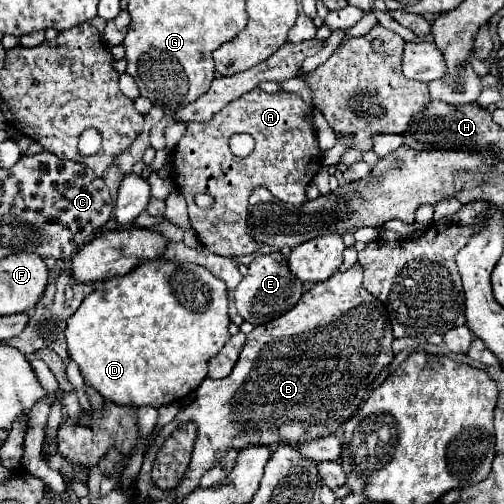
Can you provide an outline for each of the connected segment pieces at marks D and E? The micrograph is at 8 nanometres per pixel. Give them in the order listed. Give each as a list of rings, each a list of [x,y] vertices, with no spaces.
[[[153,260],[153,262],[143,262],[141,266],[137,266],[135,270],[131,270],[125,276],[113,276],[111,280],[99,282],[97,288],[83,300],[83,304],[79,306],[79,310],[67,320],[67,328],[65,328],[65,338],[67,338],[67,348],[69,348],[69,356],[73,362],[77,362],[85,384],[93,386],[103,398],[119,404],[119,406],[133,406],[133,408],[141,408],[141,406],[165,406],[165,404],[175,404],[185,400],[207,376],[207,366],[209,360],[225,346],[225,342],[229,340],[229,308],[227,308],[227,286],[223,280],[219,280],[217,276],[213,276],[207,268],[197,266],[197,264],[189,264],[189,262],[175,262],[175,260]]]
[[[271,252],[265,256],[257,256],[249,264],[249,274],[241,280],[241,284],[235,290],[235,304],[243,320],[249,320],[251,324],[259,326],[289,312],[299,302],[301,294],[303,282],[291,276],[291,270],[287,268],[287,258],[281,252]]]

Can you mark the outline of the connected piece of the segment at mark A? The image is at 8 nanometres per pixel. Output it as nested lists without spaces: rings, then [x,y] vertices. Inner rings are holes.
[[[253,88],[251,92],[245,92],[243,96],[239,96],[235,102],[229,102],[209,122],[187,124],[183,138],[179,140],[177,148],[171,154],[171,180],[187,200],[189,220],[191,220],[193,230],[197,232],[197,238],[213,254],[239,258],[245,254],[253,254],[261,248],[261,244],[255,240],[255,236],[247,224],[247,200],[249,200],[251,190],[255,186],[267,188],[275,198],[279,198],[281,202],[293,204],[293,206],[301,206],[303,202],[307,202],[305,188],[309,186],[313,176],[323,166],[323,152],[319,148],[311,116],[313,116],[313,108],[309,104],[305,104],[305,100],[295,92],[283,92],[281,90],[281,92],[267,94],[261,88]],[[237,132],[247,132],[255,140],[255,150],[245,158],[239,158],[229,150],[229,138]],[[199,192],[213,196],[215,202],[213,202],[211,210],[201,210],[195,204],[193,198]]]

